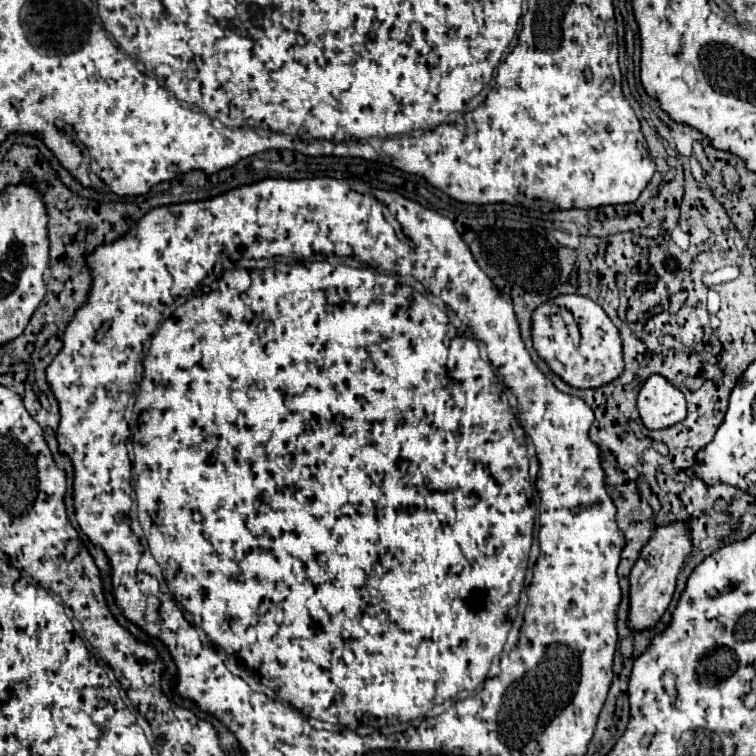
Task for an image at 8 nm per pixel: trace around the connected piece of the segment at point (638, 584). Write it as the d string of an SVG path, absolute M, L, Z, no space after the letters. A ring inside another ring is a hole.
M667 524L663 528L655 528L651 540L643 546L639 560L631 570L631 612L627 624L633 630L647 630L657 624L661 614L667 610L673 592L675 592L675 576L681 572L683 562L689 558L693 550L691 538L687 536L687 524Z

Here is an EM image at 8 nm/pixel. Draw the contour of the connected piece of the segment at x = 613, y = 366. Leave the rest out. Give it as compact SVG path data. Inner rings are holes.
M577 294L569 296L557 296L551 302L539 306L533 312L533 346L537 354L547 360L549 368L561 376L569 386L575 388L601 388L603 384L609 384L611 380L619 378L623 374L623 342L621 334L615 328L615 324L609 320L609 316L603 312L603 308ZM565 308L573 314L575 322L581 330L581 346L575 348L571 334L559 316L559 310Z

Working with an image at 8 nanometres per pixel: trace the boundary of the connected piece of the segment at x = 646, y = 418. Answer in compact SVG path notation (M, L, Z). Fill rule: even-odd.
M653 374L641 388L637 398L639 416L649 430L669 428L687 414L685 396L665 378Z

